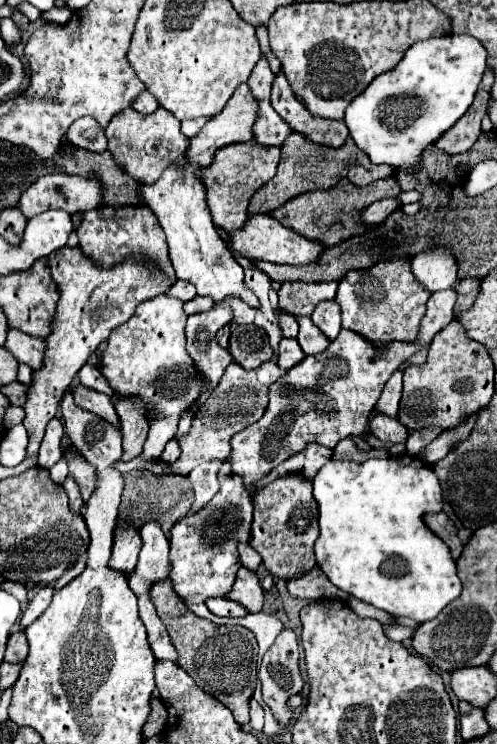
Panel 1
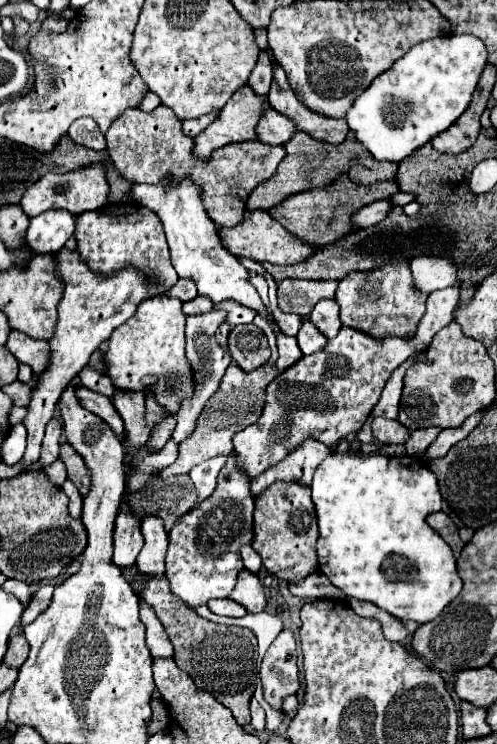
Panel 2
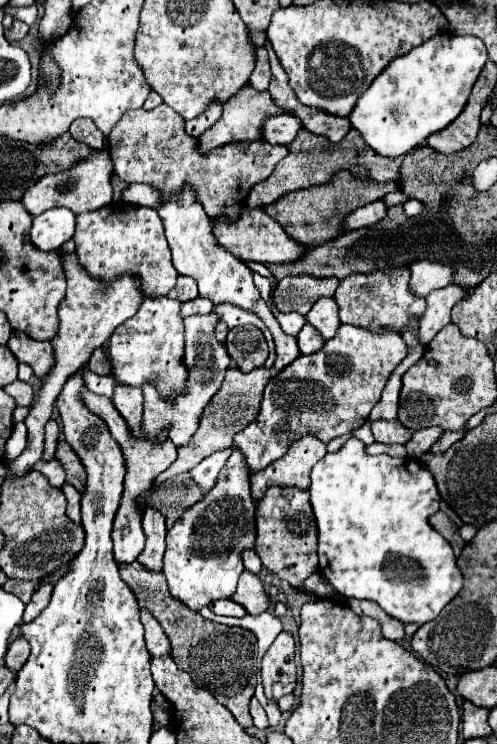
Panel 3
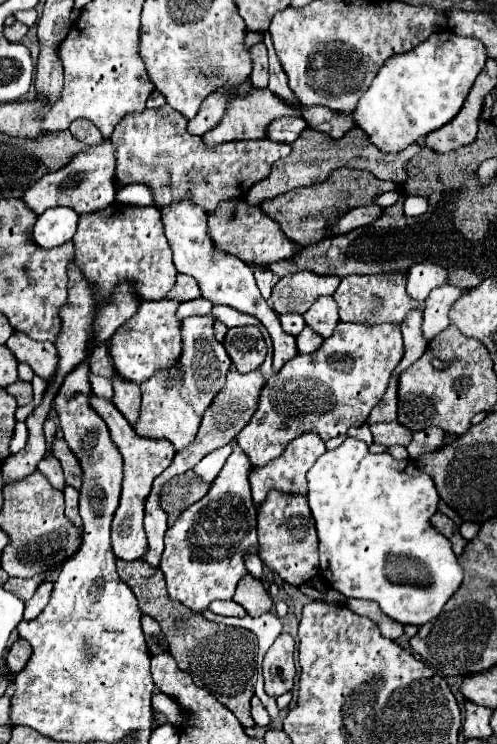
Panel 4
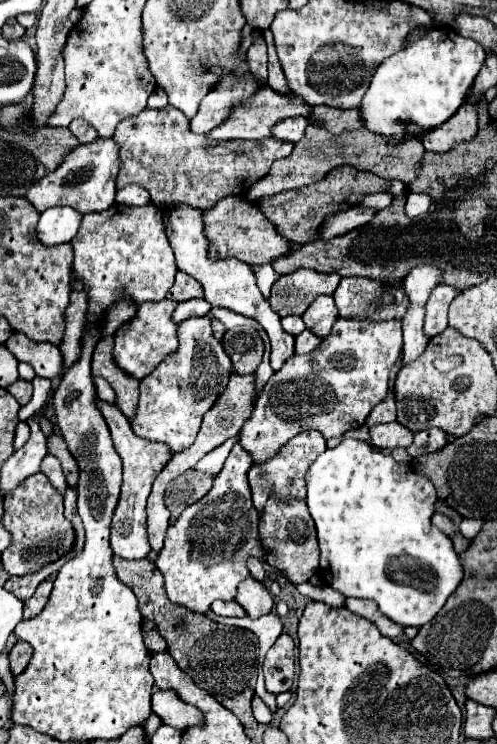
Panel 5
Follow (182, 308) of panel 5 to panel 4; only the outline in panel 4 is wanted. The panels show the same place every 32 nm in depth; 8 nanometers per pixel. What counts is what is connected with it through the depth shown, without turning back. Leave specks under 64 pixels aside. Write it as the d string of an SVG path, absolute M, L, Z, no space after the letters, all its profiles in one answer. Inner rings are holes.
M196 298L196 300L190 300L190 302L182 302L180 308L178 308L178 318L184 320L188 316L204 316L204 314L210 314L212 310L212 302L210 300L204 300L204 298Z

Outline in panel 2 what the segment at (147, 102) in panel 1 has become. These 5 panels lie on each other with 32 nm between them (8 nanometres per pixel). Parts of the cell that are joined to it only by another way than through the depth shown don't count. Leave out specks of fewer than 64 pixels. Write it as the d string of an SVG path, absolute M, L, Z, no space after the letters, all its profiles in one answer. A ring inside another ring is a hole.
M146 92L144 98L142 98L142 102L138 104L138 108L140 108L142 112L152 112L152 110L158 108L158 106L160 106L160 98L158 98L154 92Z

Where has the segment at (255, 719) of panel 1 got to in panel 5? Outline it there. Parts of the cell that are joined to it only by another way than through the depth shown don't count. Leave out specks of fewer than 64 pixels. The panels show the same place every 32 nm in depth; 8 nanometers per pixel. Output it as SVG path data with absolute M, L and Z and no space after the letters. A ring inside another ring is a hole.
M258 696L252 698L252 714L254 714L258 724L270 724L272 722L272 714L270 714L268 706Z

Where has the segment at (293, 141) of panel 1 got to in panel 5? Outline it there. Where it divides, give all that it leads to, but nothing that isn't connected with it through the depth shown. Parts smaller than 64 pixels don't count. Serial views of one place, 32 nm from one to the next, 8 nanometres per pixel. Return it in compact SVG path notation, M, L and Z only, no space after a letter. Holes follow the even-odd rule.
M308 126L304 136L294 144L292 154L276 160L272 164L268 176L264 176L264 180L256 182L248 190L246 200L254 204L264 196L274 196L284 190L310 186L310 184L322 180L330 170L344 166L344 164L354 166L358 170L368 170L384 180L400 180L400 182L408 184L416 178L416 168L420 164L422 154L424 154L424 146L416 138L406 140L404 144L392 148L384 140L380 140L380 136L372 136L368 130L352 130L352 132L348 130L348 132L344 132L344 136L332 136L332 132L324 132L324 128Z

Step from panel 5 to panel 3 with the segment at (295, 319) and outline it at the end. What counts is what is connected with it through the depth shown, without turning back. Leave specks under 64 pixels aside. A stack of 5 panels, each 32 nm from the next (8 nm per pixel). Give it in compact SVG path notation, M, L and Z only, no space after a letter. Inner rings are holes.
M272 304L272 312L274 312L276 320L280 322L282 330L284 330L286 334L290 334L290 336L296 336L296 334L300 332L300 328L306 324L306 318L304 318L304 316L300 316L300 314L282 314L282 312L278 312L278 310L274 308L274 304Z

